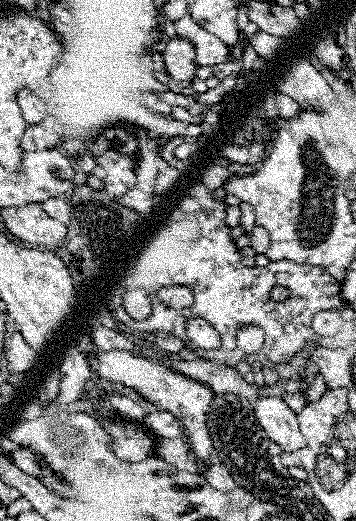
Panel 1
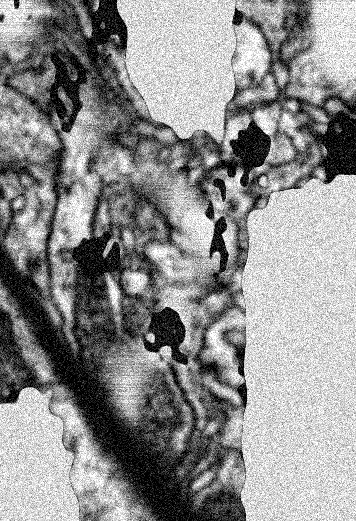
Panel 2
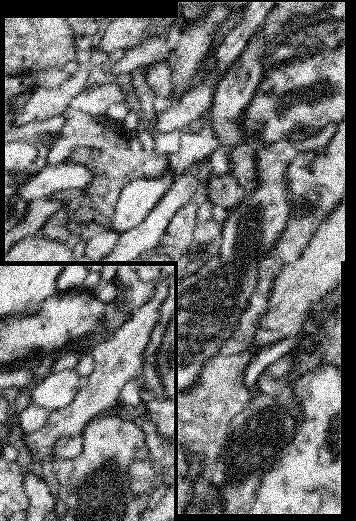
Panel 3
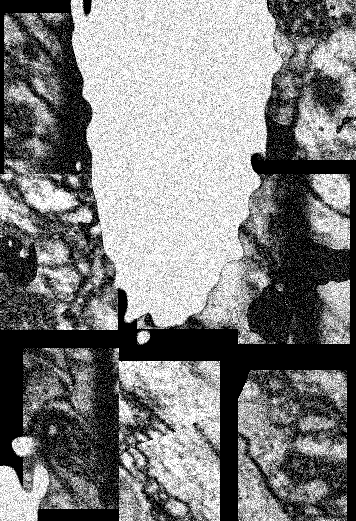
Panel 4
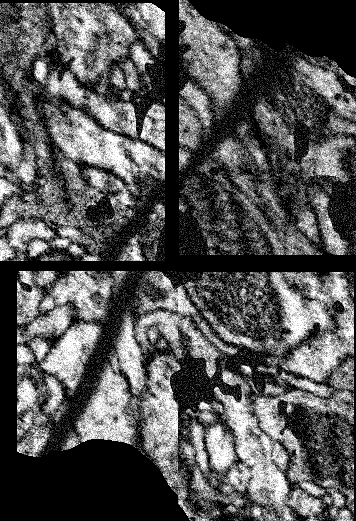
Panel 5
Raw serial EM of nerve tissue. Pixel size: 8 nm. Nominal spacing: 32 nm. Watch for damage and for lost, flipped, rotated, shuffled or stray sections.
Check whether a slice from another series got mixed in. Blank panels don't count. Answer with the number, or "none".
1

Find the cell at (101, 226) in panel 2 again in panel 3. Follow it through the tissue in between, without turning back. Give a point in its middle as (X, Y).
(244, 157)

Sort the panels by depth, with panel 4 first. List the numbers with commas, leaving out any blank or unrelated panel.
4, 3, 5, 2

